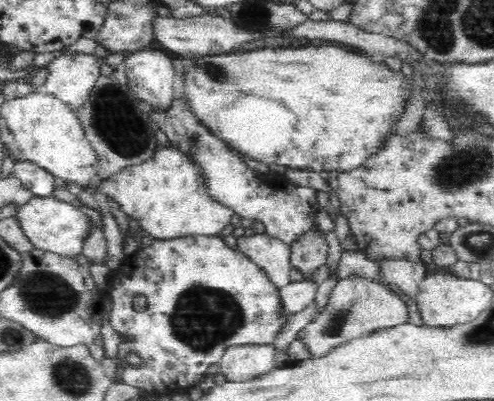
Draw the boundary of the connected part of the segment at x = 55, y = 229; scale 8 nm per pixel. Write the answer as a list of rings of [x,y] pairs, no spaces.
[[[33,196],[18,208],[16,218],[21,222],[25,235],[35,248],[68,258],[81,255],[86,239],[90,238],[95,229],[95,224],[89,220],[87,213],[54,196],[48,198]]]

